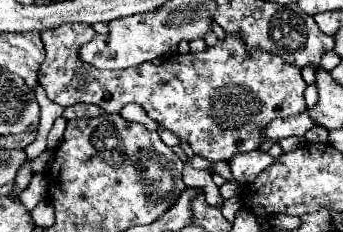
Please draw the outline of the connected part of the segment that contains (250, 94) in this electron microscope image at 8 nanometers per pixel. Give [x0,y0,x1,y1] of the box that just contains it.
[38,23,306,161]

